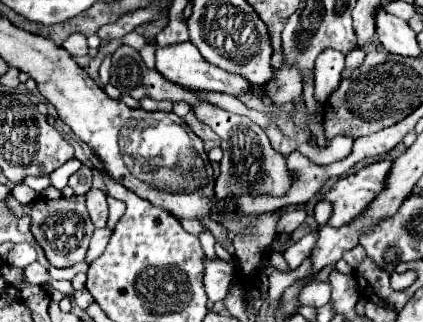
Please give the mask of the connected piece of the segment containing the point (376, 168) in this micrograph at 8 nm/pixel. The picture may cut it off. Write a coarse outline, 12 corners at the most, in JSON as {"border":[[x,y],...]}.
{"border":[[390,158],[338,178],[328,226],[352,222],[384,186]]}

